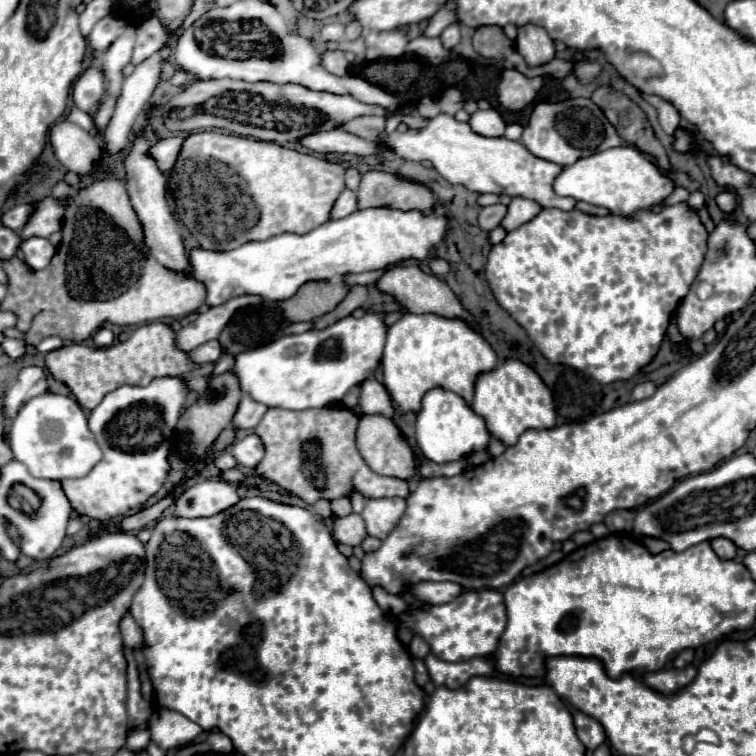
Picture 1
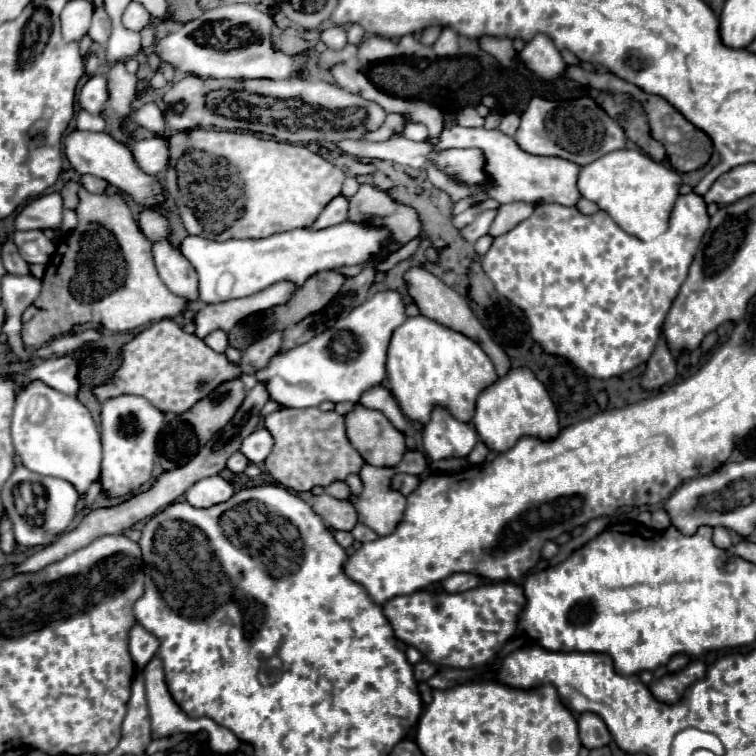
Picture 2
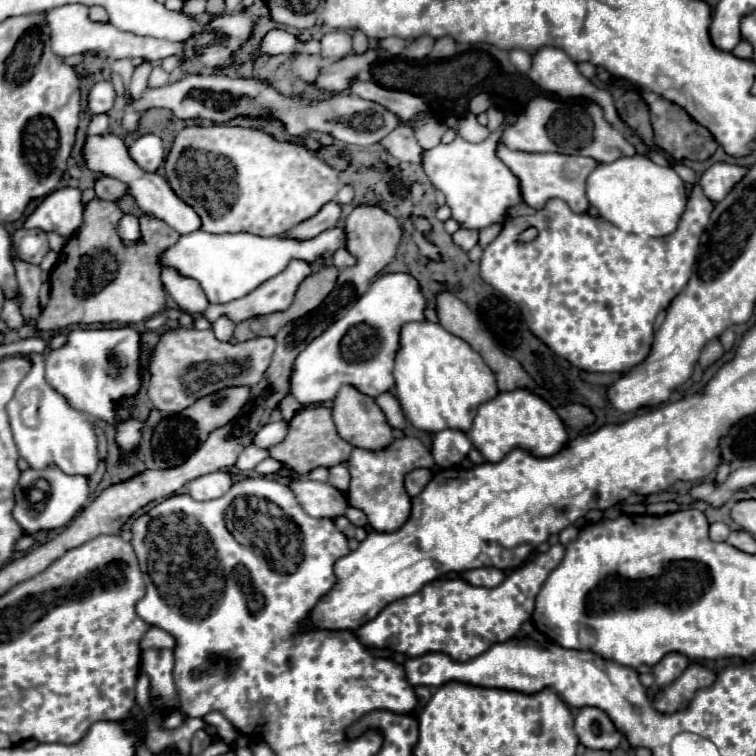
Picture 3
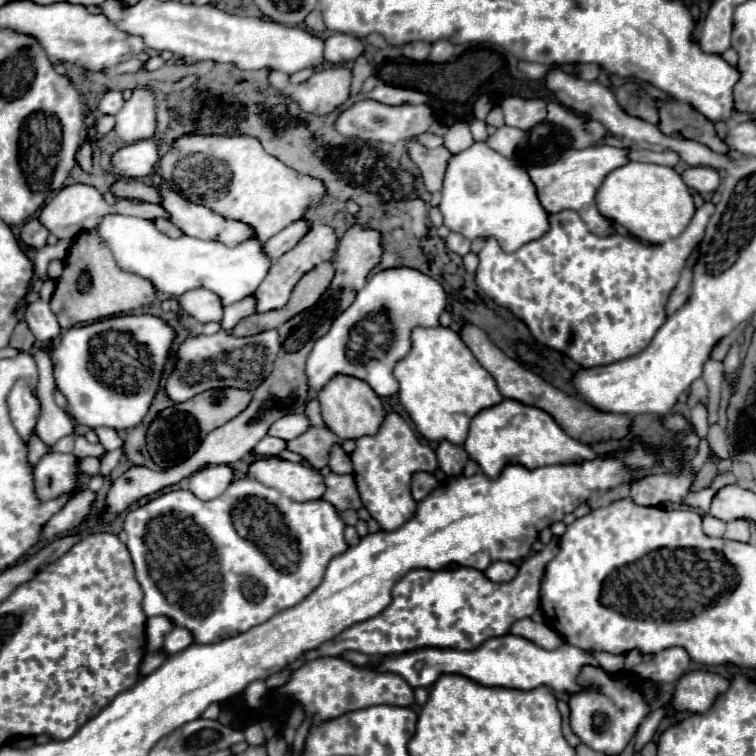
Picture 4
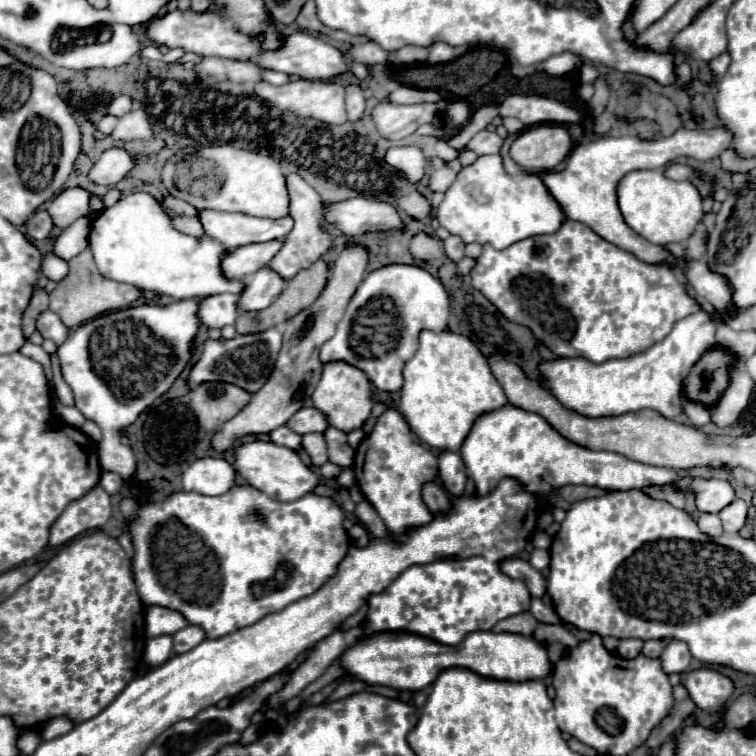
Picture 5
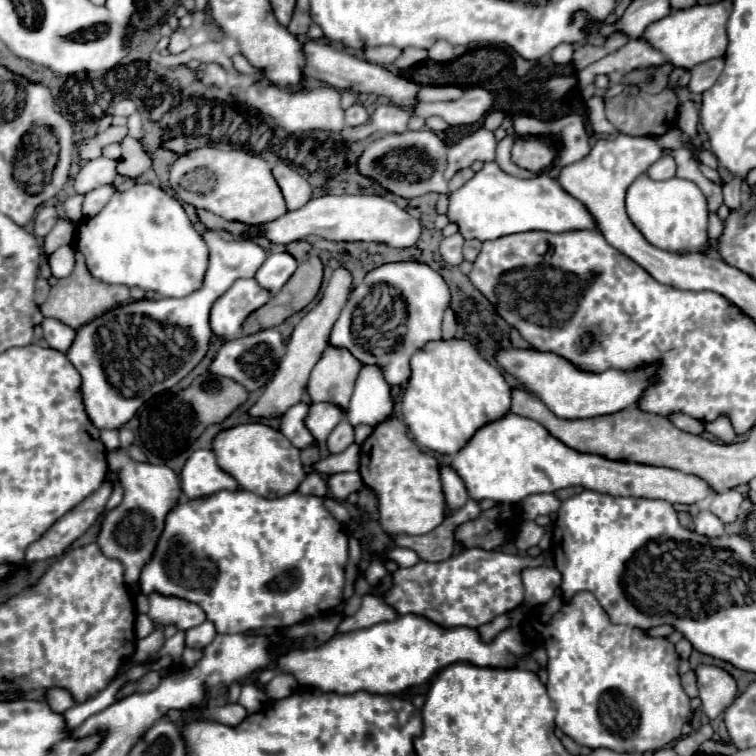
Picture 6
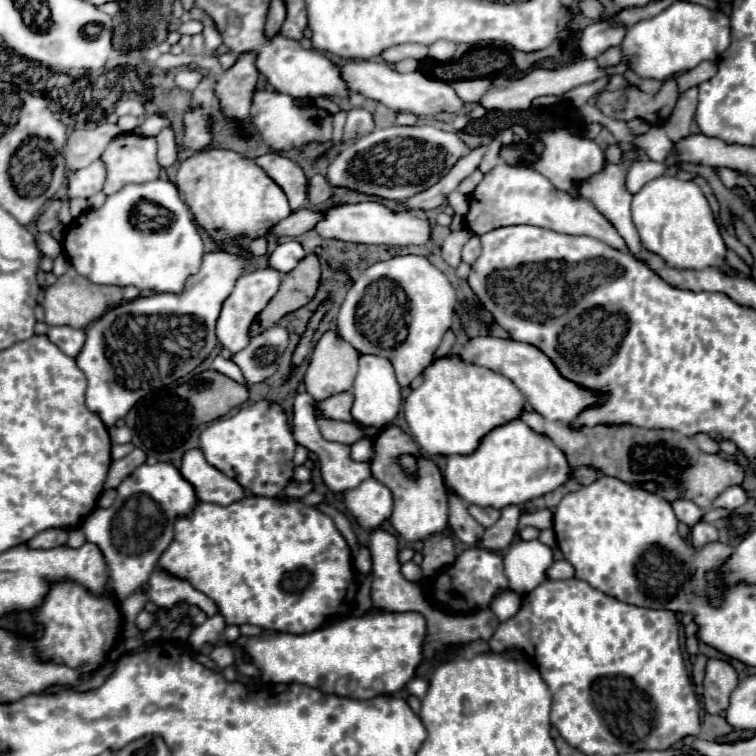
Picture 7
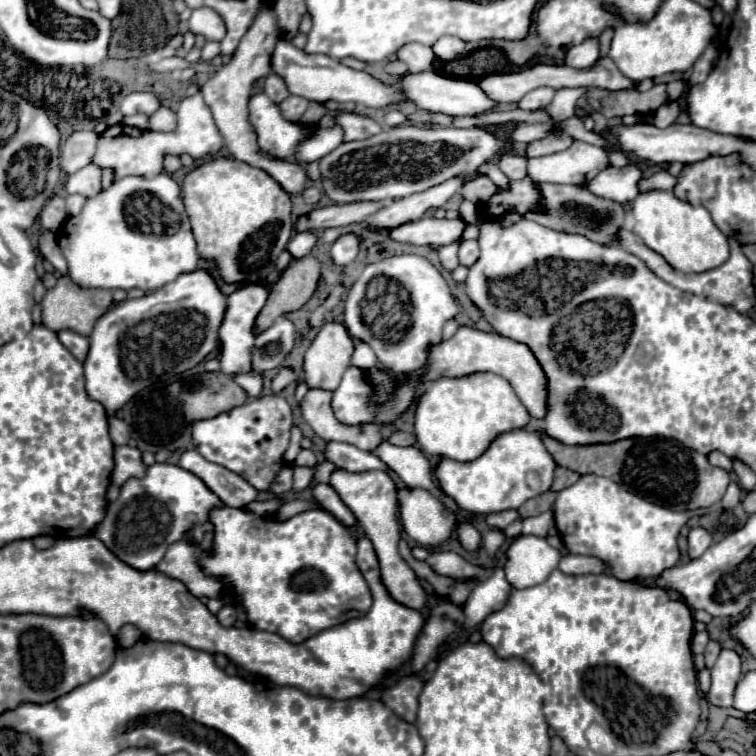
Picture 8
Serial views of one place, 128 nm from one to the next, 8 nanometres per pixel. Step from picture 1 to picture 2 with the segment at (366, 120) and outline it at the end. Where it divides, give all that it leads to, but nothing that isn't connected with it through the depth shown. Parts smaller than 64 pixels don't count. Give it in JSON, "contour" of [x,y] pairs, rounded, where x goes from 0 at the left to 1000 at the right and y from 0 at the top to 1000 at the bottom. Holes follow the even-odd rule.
{"contour":[[[513,151],[513,156],[511,156],[508,167],[505,167],[505,169],[500,169],[497,175],[484,177],[484,183],[487,183],[489,188],[508,188],[508,185],[513,185],[516,180],[532,177],[534,167],[537,167],[537,161],[534,161],[534,156],[532,156],[532,153],[526,153],[526,151]]]}

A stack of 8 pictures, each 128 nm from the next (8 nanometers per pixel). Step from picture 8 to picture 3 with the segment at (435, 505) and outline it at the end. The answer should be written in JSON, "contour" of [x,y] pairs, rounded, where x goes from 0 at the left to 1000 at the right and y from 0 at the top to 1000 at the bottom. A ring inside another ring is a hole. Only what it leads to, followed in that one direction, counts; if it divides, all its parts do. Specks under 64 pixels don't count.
{"contour":[[[548,577],[521,579],[519,587],[503,595],[468,593],[460,606],[460,622],[466,627],[460,661],[466,669],[484,677],[487,690],[500,704],[526,701],[542,683],[542,656],[534,646],[534,630],[550,619],[574,619],[569,595]]]}

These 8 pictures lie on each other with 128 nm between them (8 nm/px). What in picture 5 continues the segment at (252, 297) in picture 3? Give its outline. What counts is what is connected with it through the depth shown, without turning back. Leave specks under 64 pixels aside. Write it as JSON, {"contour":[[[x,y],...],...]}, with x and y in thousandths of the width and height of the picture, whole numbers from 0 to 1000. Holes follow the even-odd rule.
{"contour":[[[378,230],[378,249],[384,262],[384,286],[389,288],[389,304],[376,315],[370,333],[357,344],[354,352],[368,362],[373,362],[376,370],[384,370],[389,362],[415,349],[426,336],[434,333],[437,312],[426,304],[426,280],[423,280],[426,262],[421,259],[421,254],[407,241],[402,241],[394,230]]]}

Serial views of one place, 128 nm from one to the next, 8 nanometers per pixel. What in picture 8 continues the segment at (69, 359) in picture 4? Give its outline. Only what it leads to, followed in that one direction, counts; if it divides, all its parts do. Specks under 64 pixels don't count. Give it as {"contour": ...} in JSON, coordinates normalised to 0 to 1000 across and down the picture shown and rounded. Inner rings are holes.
{"contour":[[[275,357],[241,362],[235,365],[235,370],[220,376],[214,384],[148,405],[135,421],[130,421],[119,444],[119,466],[111,479],[114,516],[119,526],[135,532],[143,550],[148,550],[185,516],[257,487],[288,458],[288,434],[294,429],[296,413],[299,392],[291,386],[286,370],[278,365]],[[204,614],[196,616],[190,632],[172,632],[161,643],[159,656],[146,664],[124,709],[161,738],[161,743],[180,754],[198,754],[214,741],[225,720],[241,714],[257,696],[272,693],[283,672],[296,672],[296,664],[259,627],[230,614]]]}

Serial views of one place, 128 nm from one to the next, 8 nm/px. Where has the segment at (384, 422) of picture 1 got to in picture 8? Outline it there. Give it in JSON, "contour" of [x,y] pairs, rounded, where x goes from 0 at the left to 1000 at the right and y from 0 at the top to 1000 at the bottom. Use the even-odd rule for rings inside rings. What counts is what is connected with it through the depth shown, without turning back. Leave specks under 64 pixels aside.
{"contour":[[[434,426],[423,434],[402,468],[402,500],[410,513],[442,516],[463,484],[468,452],[455,429]]]}

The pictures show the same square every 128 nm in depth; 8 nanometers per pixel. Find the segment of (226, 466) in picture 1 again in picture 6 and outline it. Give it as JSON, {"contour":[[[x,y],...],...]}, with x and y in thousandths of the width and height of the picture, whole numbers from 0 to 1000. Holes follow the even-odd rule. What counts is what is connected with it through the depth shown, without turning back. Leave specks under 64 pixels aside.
{"contour":[[[394,532],[394,534],[389,534],[378,548],[376,548],[376,553],[373,553],[373,563],[370,563],[370,569],[373,569],[373,574],[378,574],[378,579],[392,590],[392,593],[407,593],[407,590],[413,590],[418,582],[415,582],[415,577],[410,574],[410,569],[405,566],[405,561],[402,561],[402,553],[405,553],[405,548],[407,548],[407,534],[405,532]]]}

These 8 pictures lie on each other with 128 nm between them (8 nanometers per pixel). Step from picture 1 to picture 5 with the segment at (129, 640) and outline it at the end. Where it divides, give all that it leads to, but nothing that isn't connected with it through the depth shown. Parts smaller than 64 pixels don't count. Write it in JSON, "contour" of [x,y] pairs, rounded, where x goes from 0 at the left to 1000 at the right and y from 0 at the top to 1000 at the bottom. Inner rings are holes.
{"contour":[[[246,828],[246,831],[235,833],[228,844],[230,844],[230,862],[243,865],[243,862],[254,860],[257,854],[262,854],[272,844],[272,836],[265,828]]]}

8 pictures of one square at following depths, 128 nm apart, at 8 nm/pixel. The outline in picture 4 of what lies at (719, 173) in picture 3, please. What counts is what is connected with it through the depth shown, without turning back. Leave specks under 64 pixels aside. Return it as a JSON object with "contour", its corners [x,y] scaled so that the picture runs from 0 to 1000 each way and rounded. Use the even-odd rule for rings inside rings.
{"contour":[[[918,220],[918,222],[907,222],[902,228],[902,238],[910,249],[918,249],[926,257],[937,257],[944,254],[952,243],[950,228],[944,222],[937,220]]]}

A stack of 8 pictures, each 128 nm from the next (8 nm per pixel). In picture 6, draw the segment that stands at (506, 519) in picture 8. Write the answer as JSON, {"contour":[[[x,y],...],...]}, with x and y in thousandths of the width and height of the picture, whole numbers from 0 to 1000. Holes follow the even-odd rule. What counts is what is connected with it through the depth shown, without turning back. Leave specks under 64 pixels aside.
{"contour":[[[619,661],[616,669],[611,669],[611,675],[601,675],[601,677],[593,677],[590,688],[585,690],[585,696],[574,698],[569,706],[563,709],[548,709],[542,714],[537,714],[537,709],[521,709],[524,720],[526,722],[534,722],[534,725],[542,725],[548,730],[553,730],[556,741],[561,743],[585,743],[590,738],[598,735],[598,728],[601,728],[601,701],[619,690],[619,688],[627,688],[635,683],[635,669],[630,661]]]}

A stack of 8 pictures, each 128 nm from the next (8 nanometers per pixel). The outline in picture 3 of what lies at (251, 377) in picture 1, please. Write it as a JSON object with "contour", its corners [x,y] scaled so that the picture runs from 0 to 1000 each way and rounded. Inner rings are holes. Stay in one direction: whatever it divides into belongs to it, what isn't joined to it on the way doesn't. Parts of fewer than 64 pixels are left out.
{"contour":[[[534,360],[503,362],[466,410],[415,447],[392,474],[386,492],[386,524],[399,537],[410,537],[439,529],[455,508],[466,508],[492,526],[519,516],[521,471],[529,463],[529,434],[537,426],[563,423],[563,407],[566,397],[548,365]]]}

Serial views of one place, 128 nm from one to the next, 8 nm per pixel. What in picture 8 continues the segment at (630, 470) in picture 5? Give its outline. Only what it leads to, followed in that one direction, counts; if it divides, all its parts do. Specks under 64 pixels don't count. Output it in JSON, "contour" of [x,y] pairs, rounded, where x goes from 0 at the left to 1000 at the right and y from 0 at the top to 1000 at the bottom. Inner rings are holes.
{"contour":[[[675,569],[675,571],[667,571],[664,577],[659,577],[648,587],[648,593],[635,606],[630,606],[624,611],[603,611],[603,608],[595,608],[595,606],[585,606],[582,614],[577,616],[574,627],[579,632],[579,640],[582,640],[585,651],[593,653],[595,659],[601,659],[608,672],[614,672],[619,677],[627,677],[627,680],[646,683],[646,680],[653,680],[653,677],[688,672],[696,661],[728,648],[733,619],[735,619],[735,611],[728,606],[728,601],[720,593],[717,582],[706,571]]]}

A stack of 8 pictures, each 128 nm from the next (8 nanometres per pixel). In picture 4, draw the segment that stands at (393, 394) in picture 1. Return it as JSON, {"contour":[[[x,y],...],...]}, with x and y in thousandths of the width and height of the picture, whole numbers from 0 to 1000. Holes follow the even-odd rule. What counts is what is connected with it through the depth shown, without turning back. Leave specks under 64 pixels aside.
{"contour":[[[585,431],[545,437],[545,463],[524,481],[521,497],[529,505],[529,534],[552,571],[566,585],[593,582],[595,587],[611,590],[619,577],[622,556],[635,542],[667,529],[653,500],[632,481],[608,442]]]}

